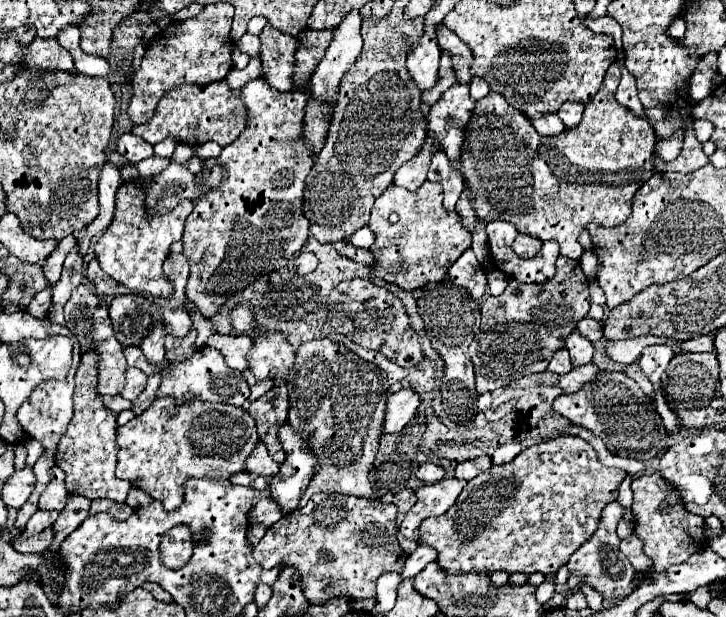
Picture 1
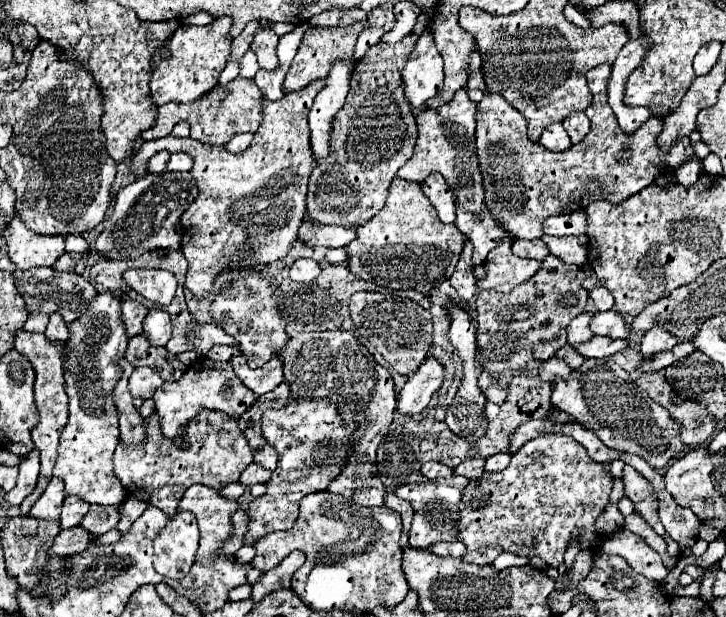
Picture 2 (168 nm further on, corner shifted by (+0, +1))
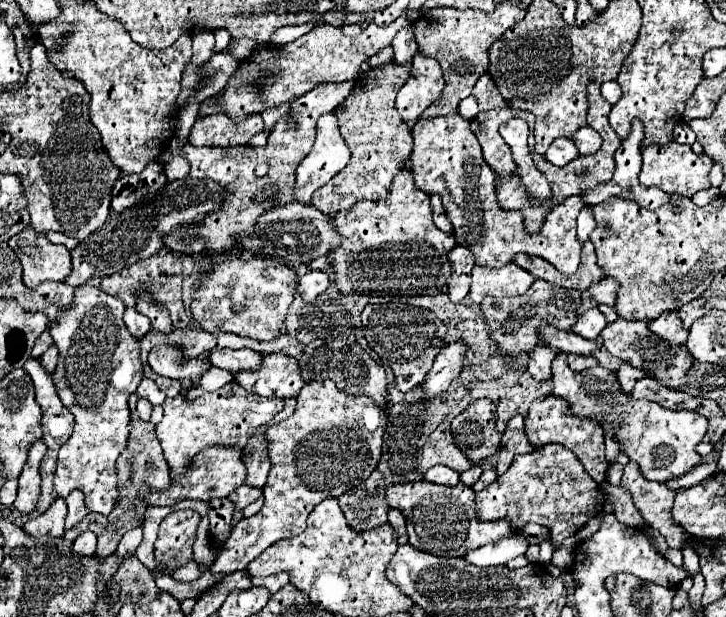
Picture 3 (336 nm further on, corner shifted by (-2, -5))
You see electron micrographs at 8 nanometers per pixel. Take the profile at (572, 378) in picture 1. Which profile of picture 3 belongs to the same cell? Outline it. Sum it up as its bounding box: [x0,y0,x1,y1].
[528,347,556,381]

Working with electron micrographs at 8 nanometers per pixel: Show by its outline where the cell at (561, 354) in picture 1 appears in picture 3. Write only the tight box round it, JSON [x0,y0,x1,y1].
[568,355,598,371]

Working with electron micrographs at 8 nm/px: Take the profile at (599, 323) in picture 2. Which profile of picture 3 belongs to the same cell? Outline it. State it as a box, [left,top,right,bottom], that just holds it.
[602,319,694,389]

